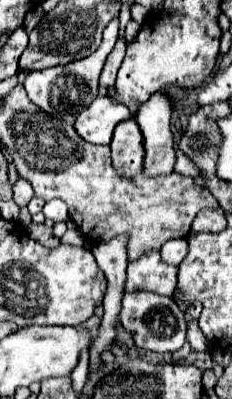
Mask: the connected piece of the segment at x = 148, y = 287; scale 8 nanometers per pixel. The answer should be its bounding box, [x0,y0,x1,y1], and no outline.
[128,250,178,296]

